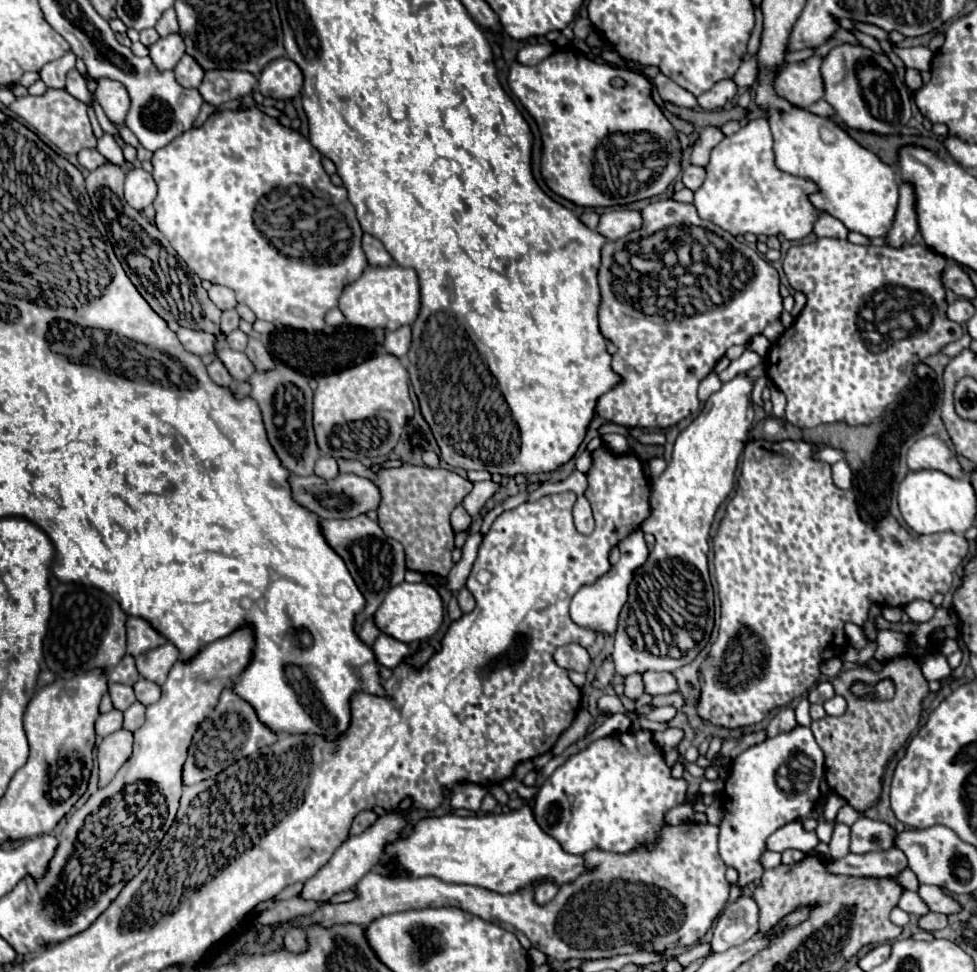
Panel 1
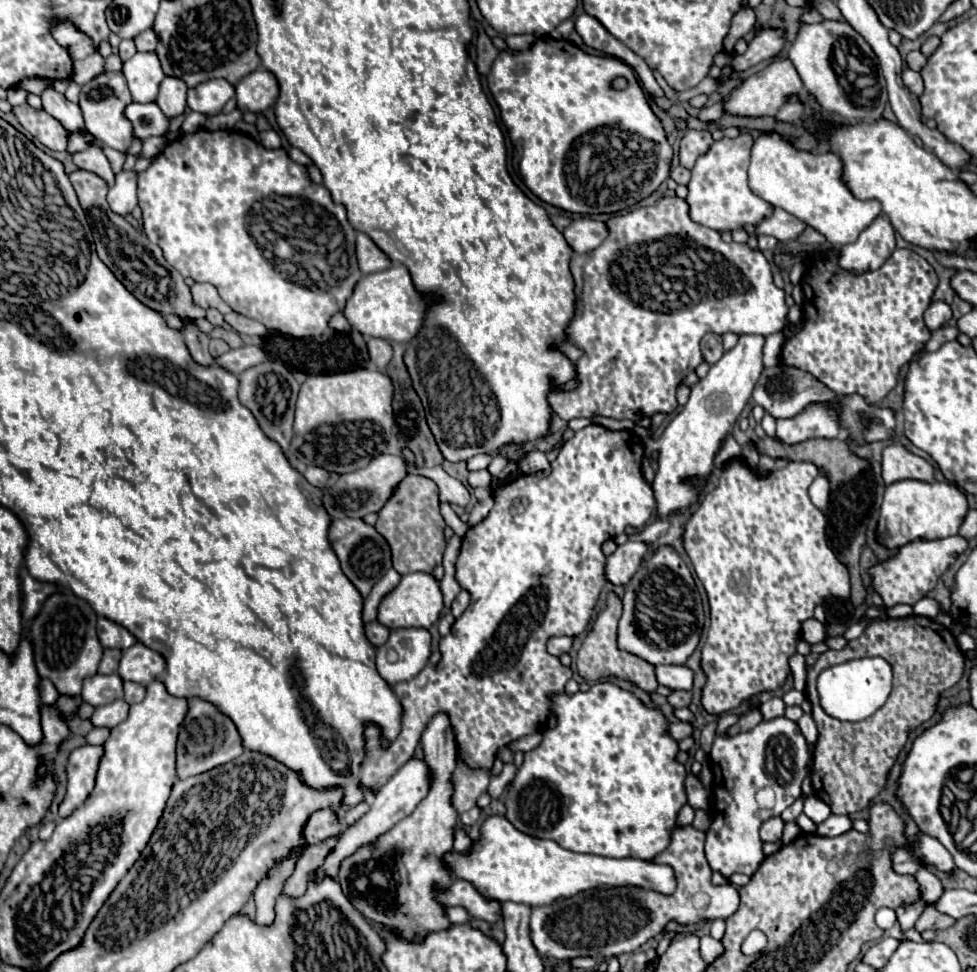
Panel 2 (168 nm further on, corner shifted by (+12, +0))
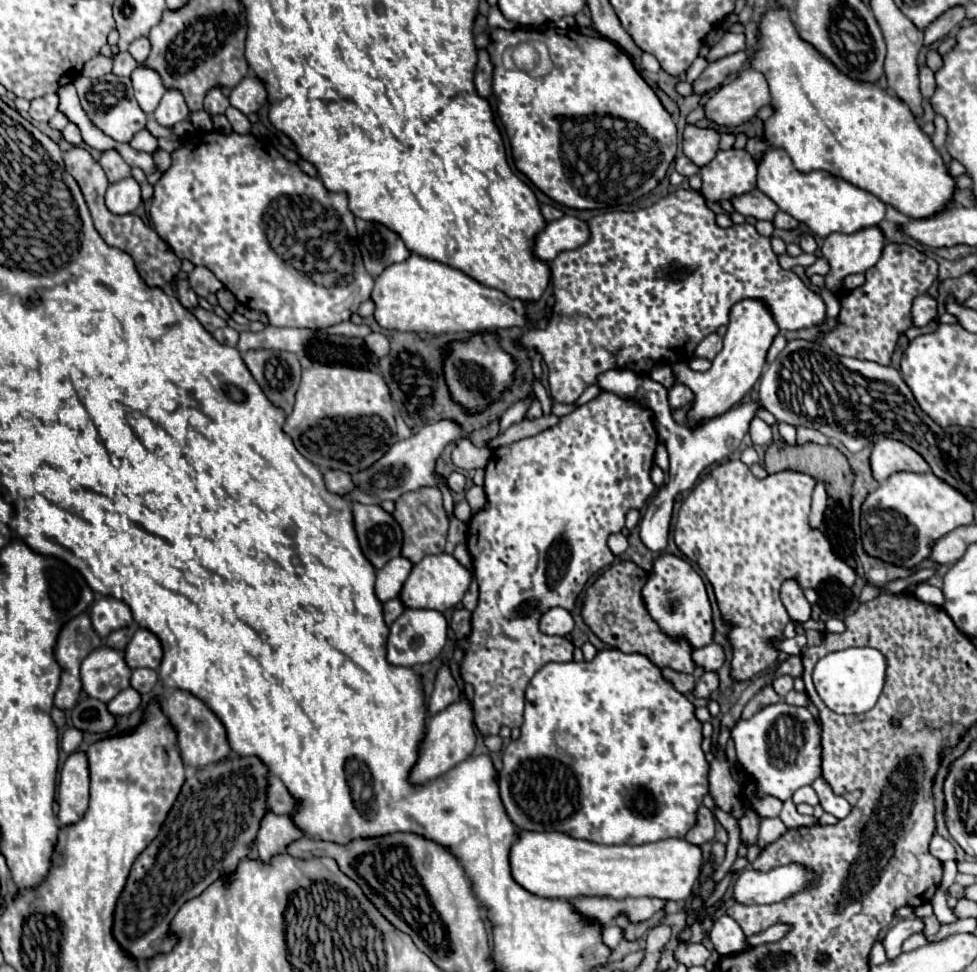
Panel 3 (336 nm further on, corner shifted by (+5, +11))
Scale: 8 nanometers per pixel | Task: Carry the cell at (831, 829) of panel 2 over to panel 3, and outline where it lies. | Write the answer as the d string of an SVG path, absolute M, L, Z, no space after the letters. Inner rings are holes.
M816 779L816 781L812 783L812 789L814 789L816 795L820 797L820 805L824 807L826 813L832 813L832 815L838 817L838 819L844 819L844 817L850 813L850 809L852 809L850 803L848 803L844 797L834 795L832 789L830 789L830 785L828 785L824 779Z

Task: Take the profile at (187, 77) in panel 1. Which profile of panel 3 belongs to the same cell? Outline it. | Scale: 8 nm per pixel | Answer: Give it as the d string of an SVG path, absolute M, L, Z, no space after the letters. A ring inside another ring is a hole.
M176 89L166 91L160 105L158 105L158 109L154 111L154 119L162 127L172 127L178 121L188 119L188 115L190 115L190 111L188 111L188 107L184 103L184 97Z

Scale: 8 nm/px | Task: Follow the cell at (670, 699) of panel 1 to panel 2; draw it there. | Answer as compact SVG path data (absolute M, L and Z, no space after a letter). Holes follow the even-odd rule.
M673 690L673 692L667 696L667 702L669 702L673 708L689 706L689 702L691 702L691 692L687 692L687 690Z

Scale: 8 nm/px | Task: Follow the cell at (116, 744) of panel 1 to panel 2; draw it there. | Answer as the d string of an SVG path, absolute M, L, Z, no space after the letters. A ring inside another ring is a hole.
M85 744L71 752L69 756L69 786L63 804L59 806L59 816L69 816L77 806L81 806L95 788L99 760L103 756L103 746Z

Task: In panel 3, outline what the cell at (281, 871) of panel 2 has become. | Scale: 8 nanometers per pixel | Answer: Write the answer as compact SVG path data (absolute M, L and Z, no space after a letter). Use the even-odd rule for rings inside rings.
M272 811L264 813L260 821L260 829L256 835L256 845L262 861L268 861L272 855L284 853L286 845L304 833L292 823L290 817L286 815L276 815Z

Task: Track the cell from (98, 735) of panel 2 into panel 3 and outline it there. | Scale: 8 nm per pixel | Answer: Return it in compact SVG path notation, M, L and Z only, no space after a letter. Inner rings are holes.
M74 727L64 731L64 735L62 735L62 749L64 749L64 753L68 753L68 755L74 753L80 743L82 743L82 731L78 731Z

